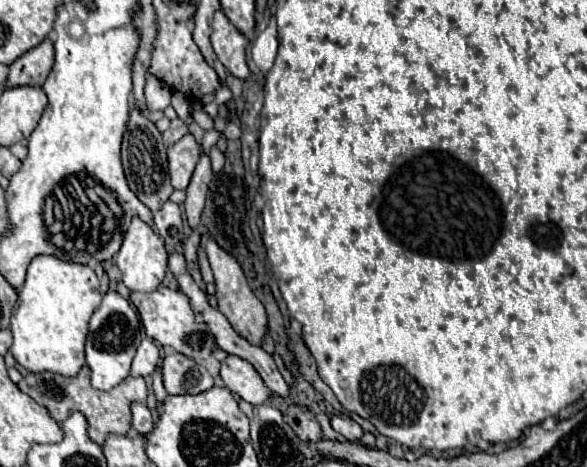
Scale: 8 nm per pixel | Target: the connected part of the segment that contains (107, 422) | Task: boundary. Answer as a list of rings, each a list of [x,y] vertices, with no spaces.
[[[83,366],[75,378],[65,378],[59,374],[51,372],[41,372],[41,374],[27,374],[21,378],[17,388],[25,394],[29,394],[37,404],[49,410],[51,418],[57,422],[63,422],[71,412],[83,412],[87,418],[87,434],[93,442],[99,446],[105,442],[107,434],[127,434],[131,428],[131,402],[146,402],[147,384],[142,377],[127,376],[119,386],[115,386],[109,392],[101,392],[91,388],[89,384],[89,368]]]

